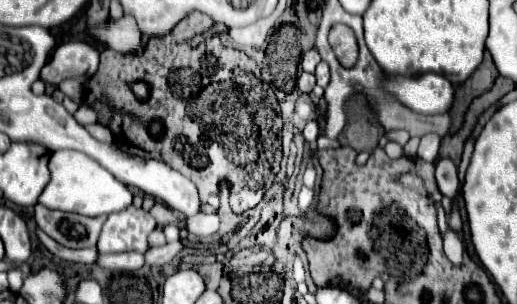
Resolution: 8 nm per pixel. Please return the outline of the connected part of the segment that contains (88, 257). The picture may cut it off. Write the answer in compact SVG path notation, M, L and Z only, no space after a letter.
M36 228L36 236L42 242L44 248L48 248L54 256L68 260L68 262L80 262L80 264L94 264L96 262L96 248L84 248L84 250L74 250L74 248L64 248L60 246L56 240L52 240L50 236L46 236L40 228Z

